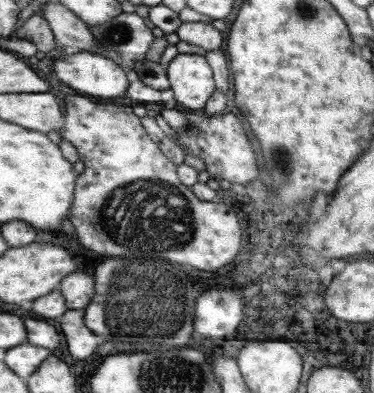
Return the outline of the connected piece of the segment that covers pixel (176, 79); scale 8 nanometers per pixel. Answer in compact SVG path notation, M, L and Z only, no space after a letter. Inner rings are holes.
M179 53L166 70L174 98L188 109L203 109L216 91L212 67L199 54Z

